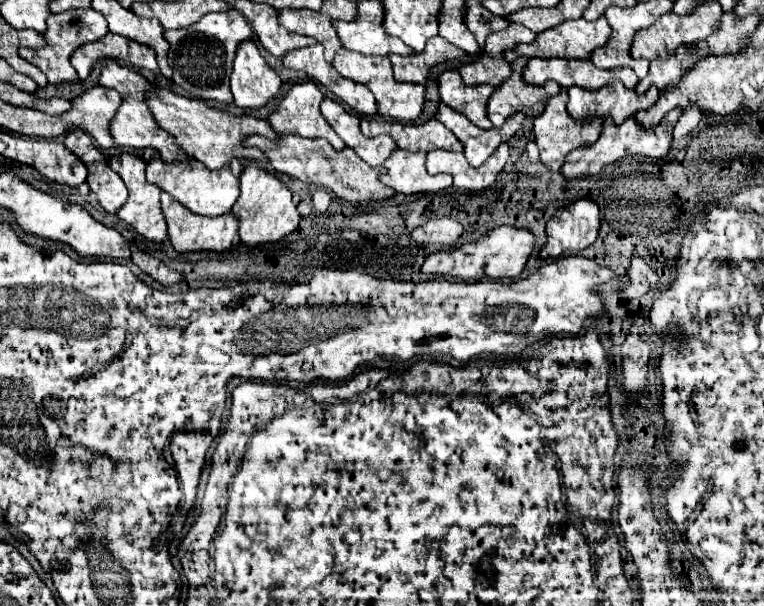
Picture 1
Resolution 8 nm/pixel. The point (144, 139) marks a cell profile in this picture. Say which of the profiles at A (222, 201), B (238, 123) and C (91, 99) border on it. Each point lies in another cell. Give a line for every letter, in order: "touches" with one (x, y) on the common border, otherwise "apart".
A: touches (170, 163)
B: touches (153, 114)
C: touches (116, 112)

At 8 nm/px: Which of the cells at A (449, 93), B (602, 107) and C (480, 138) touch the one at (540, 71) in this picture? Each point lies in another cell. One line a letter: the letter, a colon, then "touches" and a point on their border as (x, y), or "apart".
A: apart
B: touches (601, 87)
C: apart

